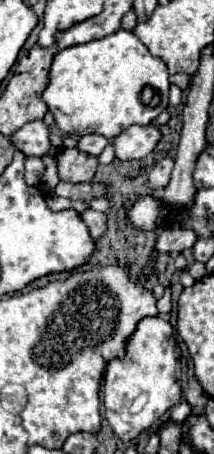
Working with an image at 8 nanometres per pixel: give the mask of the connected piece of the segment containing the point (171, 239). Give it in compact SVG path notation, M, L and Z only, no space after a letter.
M173 227L173 229L165 229L159 239L157 239L157 245L155 249L157 251L177 251L177 249L193 249L197 237L193 231L185 231L185 229L179 229L179 227Z

